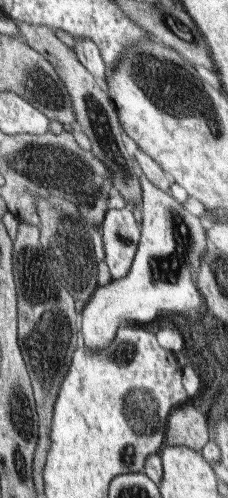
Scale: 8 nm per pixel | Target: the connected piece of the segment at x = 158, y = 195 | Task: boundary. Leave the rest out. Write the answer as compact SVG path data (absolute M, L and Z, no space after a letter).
M144 174L140 176L142 189L141 237L132 267L124 278L112 280L108 285L96 287L82 312L84 343L91 350L103 350L112 343L121 322L134 320L150 322L162 310L190 310L199 312L204 301L198 286L196 273L200 257L206 253L206 220L184 209L168 192L157 188Z

